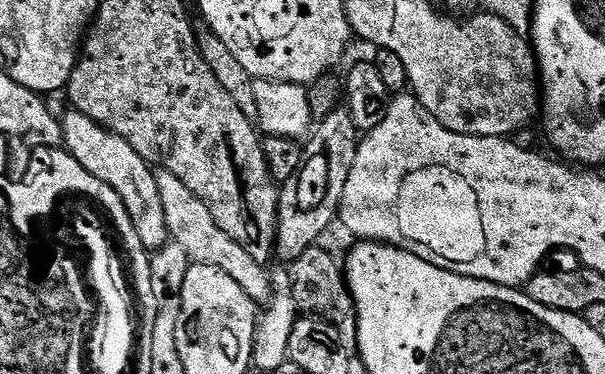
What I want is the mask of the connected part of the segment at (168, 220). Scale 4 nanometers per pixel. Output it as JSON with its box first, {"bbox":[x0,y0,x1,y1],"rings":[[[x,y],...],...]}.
{"bbox":[155,169,273,302],"rings":[[[156,169],[155,179],[157,192],[161,192],[161,204],[165,208],[165,224],[170,241],[182,246],[194,265],[221,268],[221,272],[232,278],[252,302],[270,302],[273,289],[271,290],[271,278],[267,275],[268,267],[253,260],[253,256],[249,256],[249,252],[245,252],[245,248],[241,248],[241,244],[237,244],[233,236],[225,236],[225,232],[221,232],[221,228],[213,220],[209,208],[205,208],[203,201],[193,196],[193,192],[189,192],[189,188],[185,188],[185,184],[181,184],[181,180],[177,180],[171,170]]]}

